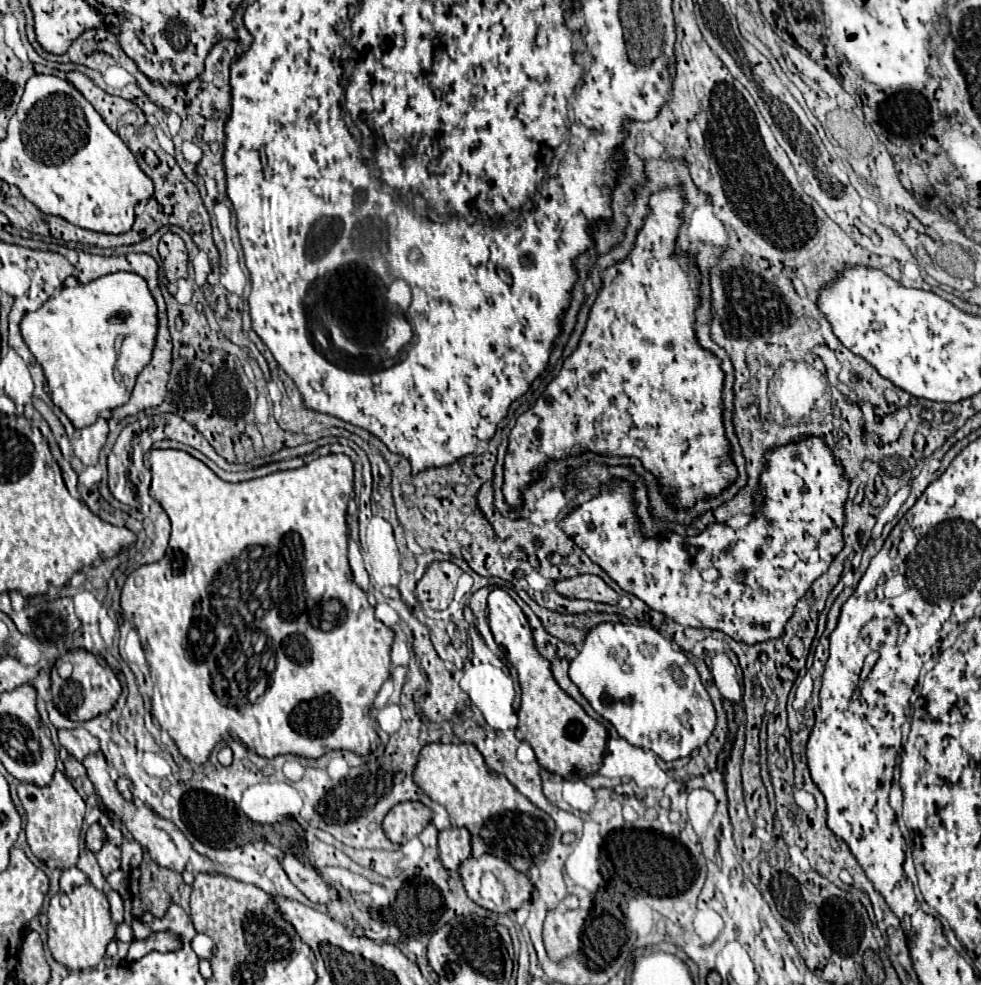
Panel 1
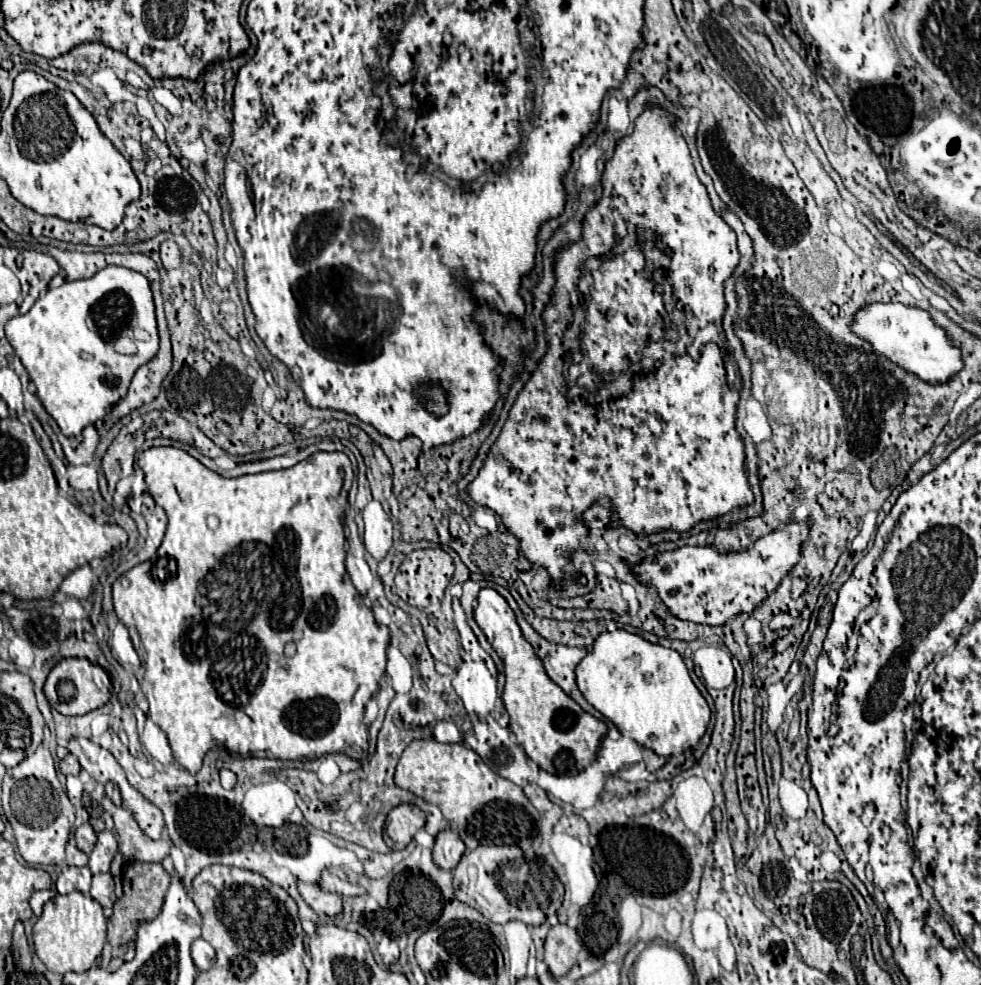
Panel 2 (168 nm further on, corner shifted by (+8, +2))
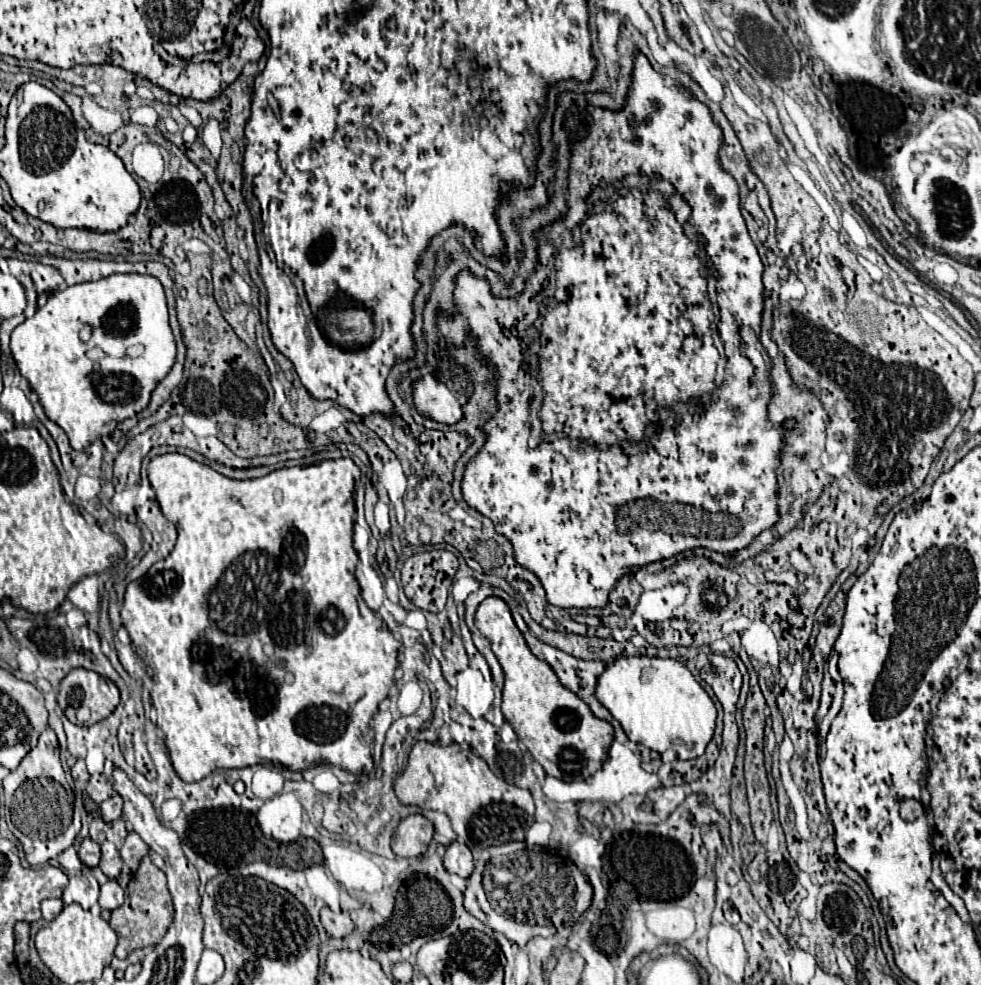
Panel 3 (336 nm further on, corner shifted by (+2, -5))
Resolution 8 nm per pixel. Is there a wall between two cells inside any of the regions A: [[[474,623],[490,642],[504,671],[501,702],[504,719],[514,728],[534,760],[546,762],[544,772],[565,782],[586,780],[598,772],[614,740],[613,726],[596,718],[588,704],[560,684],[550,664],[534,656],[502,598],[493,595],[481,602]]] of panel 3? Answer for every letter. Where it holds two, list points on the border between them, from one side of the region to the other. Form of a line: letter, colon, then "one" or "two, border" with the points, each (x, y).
A: one

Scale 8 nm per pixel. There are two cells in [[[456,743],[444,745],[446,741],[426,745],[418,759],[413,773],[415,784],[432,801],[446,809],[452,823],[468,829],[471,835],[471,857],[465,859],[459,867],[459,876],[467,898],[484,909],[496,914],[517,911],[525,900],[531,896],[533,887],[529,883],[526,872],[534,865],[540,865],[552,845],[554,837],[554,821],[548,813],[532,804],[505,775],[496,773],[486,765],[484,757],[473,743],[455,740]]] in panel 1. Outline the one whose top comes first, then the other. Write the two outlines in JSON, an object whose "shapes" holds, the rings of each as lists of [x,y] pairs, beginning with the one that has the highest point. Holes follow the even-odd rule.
{"shapes":[[[[455,740],[456,743],[444,745],[446,741],[426,745],[418,759],[413,773],[415,784],[432,801],[446,809],[452,823],[468,829],[471,835],[471,857],[480,857],[485,854],[494,855],[522,874],[530,871],[534,865],[540,865],[552,845],[554,837],[554,821],[548,813],[541,811],[532,804],[505,775],[496,773],[486,765],[484,757],[473,743],[465,743]]],[[[485,854],[477,858],[468,857],[460,865],[458,874],[461,876],[467,898],[496,914],[517,911],[523,902],[530,898],[533,890],[526,874],[515,871],[507,861],[494,857],[494,855]]]]}

